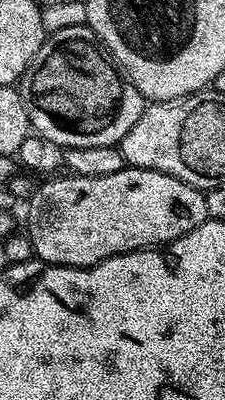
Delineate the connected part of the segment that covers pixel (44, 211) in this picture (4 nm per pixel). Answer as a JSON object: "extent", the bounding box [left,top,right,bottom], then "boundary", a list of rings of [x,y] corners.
{"extent":[26,166,208,266],"boundary":[[[127,166],[110,176],[50,177],[36,185],[31,197],[26,199],[26,234],[31,237],[35,258],[49,266],[96,266],[118,254],[134,250],[162,248],[181,236],[193,232],[201,223],[208,221],[207,195],[196,186],[177,180],[165,172]]]}

